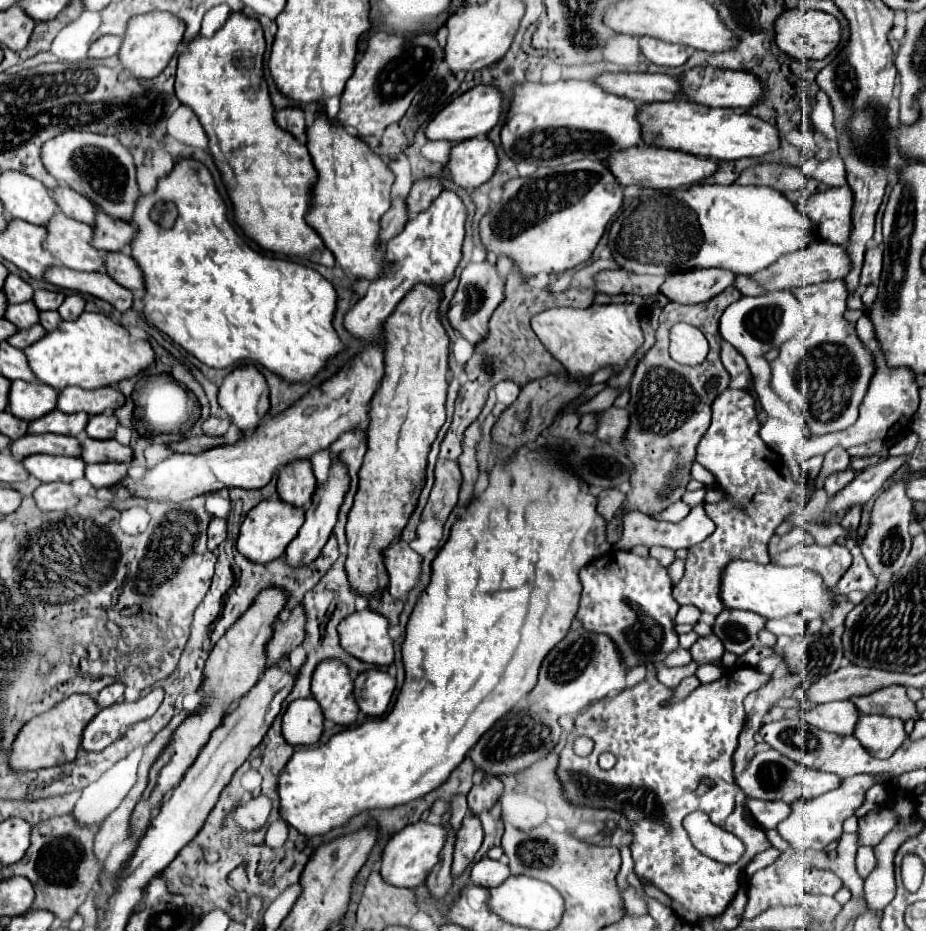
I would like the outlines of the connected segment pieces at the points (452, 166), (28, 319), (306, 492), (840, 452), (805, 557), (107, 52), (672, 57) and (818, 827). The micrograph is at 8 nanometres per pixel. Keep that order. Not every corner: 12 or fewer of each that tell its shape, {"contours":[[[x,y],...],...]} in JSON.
{"contours":[[[479,136],[451,146],[445,172],[473,190],[493,176],[497,150]],[[35,302],[9,304],[5,318],[17,328],[39,322]],[[311,460],[289,462],[277,476],[279,498],[307,506],[315,492]],[[835,446],[825,454],[821,472],[845,470],[851,456]],[[797,544],[773,564],[809,568],[827,590],[849,570],[847,546]],[[101,36],[91,44],[91,58],[115,56],[121,48],[119,36]],[[639,38],[643,56],[657,66],[683,66],[685,46]],[[867,774],[791,804],[777,832],[795,850],[839,842],[877,784]]]}

